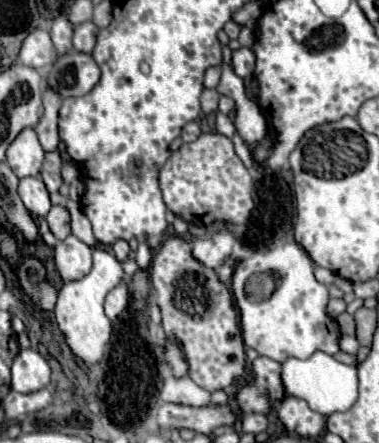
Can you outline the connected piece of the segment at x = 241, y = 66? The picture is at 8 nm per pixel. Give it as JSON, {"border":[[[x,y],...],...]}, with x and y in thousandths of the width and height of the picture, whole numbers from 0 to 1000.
{"border":[[[657,108],[615,113],[609,144],[615,144],[615,163],[620,163],[625,172],[652,176],[652,172],[668,167],[668,153],[673,153],[673,122],[668,122]]]}

